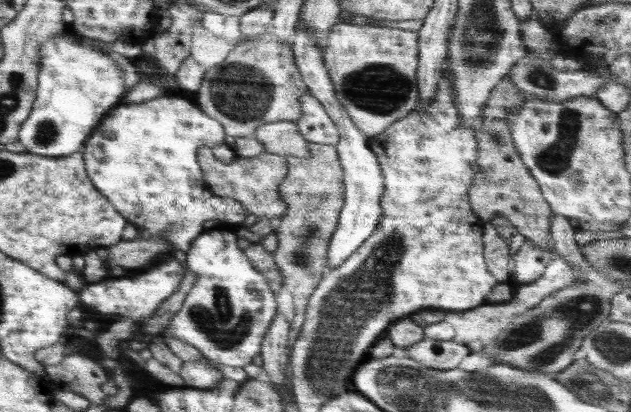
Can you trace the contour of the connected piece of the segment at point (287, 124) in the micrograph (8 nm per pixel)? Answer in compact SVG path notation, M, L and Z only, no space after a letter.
M275 121L262 124L252 134L267 153L281 156L309 157L309 140L301 136L296 121Z

